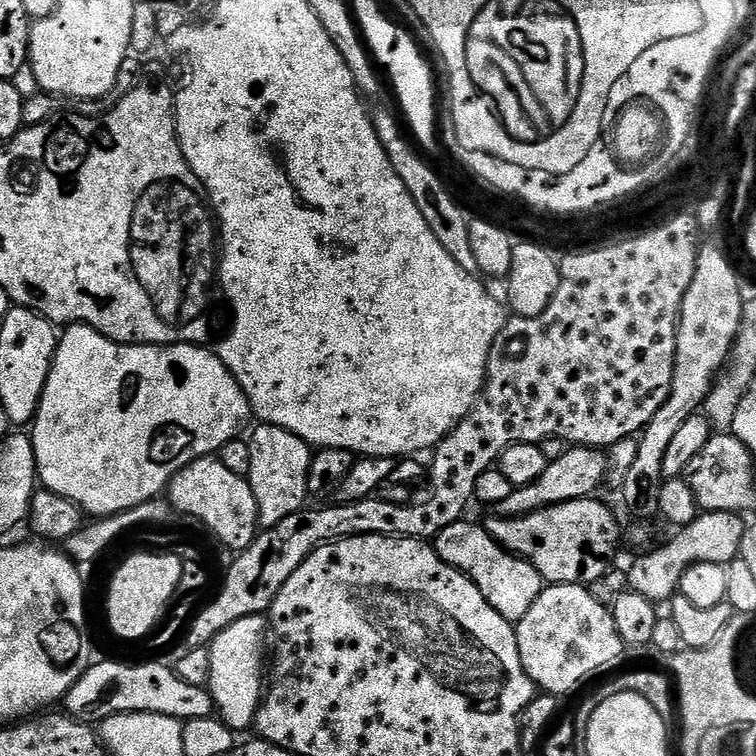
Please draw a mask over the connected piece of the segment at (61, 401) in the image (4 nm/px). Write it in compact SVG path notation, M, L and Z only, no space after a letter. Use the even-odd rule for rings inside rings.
M73 324L65 332L68 333L65 336L63 333L56 345L56 356L52 360L52 369L40 399L40 409L36 411L35 421L30 428L30 435L36 455L39 483L47 491L57 492L62 498L77 504L80 511L89 517L113 516L145 504L148 500L157 499L178 474L178 470L202 456L219 453L226 442L237 439L239 432L236 431L250 420L248 399L242 386L238 386L234 374L226 370L226 366L211 347L198 344L116 344L84 324Z

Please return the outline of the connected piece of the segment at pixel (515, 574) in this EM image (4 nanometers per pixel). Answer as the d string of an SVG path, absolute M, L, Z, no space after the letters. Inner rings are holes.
M460 519L456 524L446 526L434 537L434 547L438 558L450 566L454 566L478 590L482 590L482 598L502 614L502 618L513 622L519 622L526 618L526 610L534 606L534 602L540 597L546 585L538 570L534 570L532 561L525 560L522 556L515 556L507 550L488 533L487 527L476 524L467 524L467 519Z

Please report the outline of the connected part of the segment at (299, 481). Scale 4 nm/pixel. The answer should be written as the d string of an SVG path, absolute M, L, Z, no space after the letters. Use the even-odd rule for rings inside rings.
M257 423L255 427L252 436L247 437L250 446L250 474L246 479L250 490L254 490L259 527L266 529L278 526L282 518L290 518L290 514L305 507L304 499L309 499L310 496L308 475L314 449L302 438L290 434L290 430L261 423Z

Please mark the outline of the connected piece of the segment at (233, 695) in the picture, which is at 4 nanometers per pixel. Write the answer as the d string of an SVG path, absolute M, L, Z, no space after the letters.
M263 615L238 618L234 626L226 626L222 634L214 637L208 648L210 654L210 678L208 691L212 694L212 702L219 719L227 728L237 734L251 729L256 721L256 711L260 709L261 699L266 691L266 620Z

